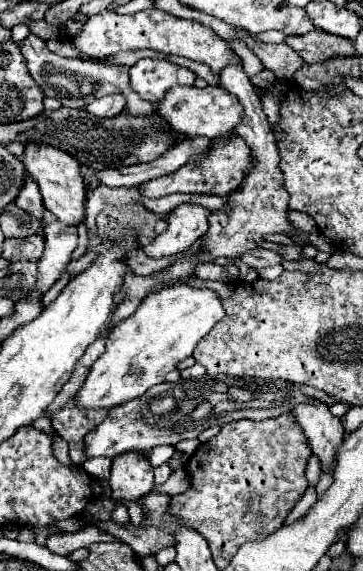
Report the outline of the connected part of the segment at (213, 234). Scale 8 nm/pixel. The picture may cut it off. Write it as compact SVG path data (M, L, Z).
M229 66L229 68L225 68L221 72L221 86L225 90L229 90L231 94L235 94L239 98L239 102L243 104L243 108L245 108L245 118L235 128L235 134L239 134L247 142L247 146L251 148L251 154L257 158L257 164L247 172L241 188L237 188L227 198L227 206L221 208L221 210L211 212L209 230L203 234L201 246L199 246L199 250L193 256L181 258L181 260L173 262L171 266L151 274L151 276L131 276L129 274L125 278L125 284L123 284L125 298L117 306L117 310L115 310L113 318L111 318L111 324L107 326L107 336L115 328L115 324L119 324L121 320L129 318L139 308L143 298L153 288L157 288L157 286L161 286L165 282L175 282L175 280L193 276L193 272L195 272L195 268L199 264L213 262L215 258L221 258L221 256L225 256L225 258L241 258L241 254L259 248L259 244L265 242L265 236L269 236L269 234L295 234L295 236L301 236L301 238L309 240L321 252L335 252L335 246L331 244L327 236L324 236L321 232L307 234L307 232L299 230L297 226L293 226L289 222L289 218L287 218L289 208L287 208L287 192L281 186L283 184L283 174L279 172L279 160L281 160L279 158L279 150L277 150L277 144L275 144L275 136L273 136L273 132L269 128L267 116L261 110L261 102L259 102L259 98L255 94L255 86L249 82L249 76L243 72L241 66Z

